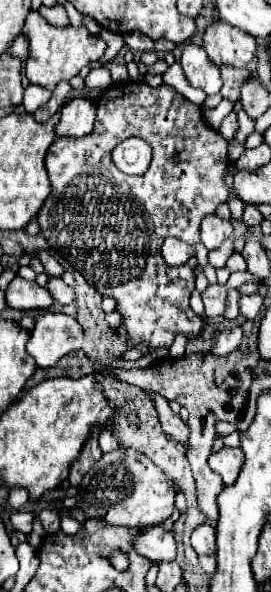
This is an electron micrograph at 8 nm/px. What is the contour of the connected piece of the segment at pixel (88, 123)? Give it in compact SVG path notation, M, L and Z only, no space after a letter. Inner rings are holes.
M72 98L62 106L60 122L56 124L56 136L86 136L94 128L94 102L84 98Z

